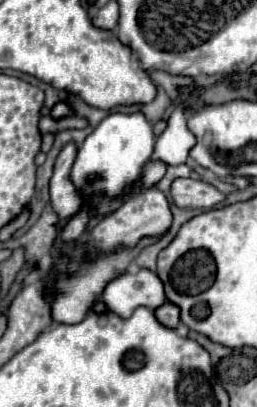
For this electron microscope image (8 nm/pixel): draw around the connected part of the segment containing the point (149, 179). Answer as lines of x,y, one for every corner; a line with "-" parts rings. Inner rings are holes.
149,161
145,167
143,167
143,173
141,173
141,177
143,177
143,187
151,187
151,185
155,185
163,175
165,175
165,163
161,163
161,161

